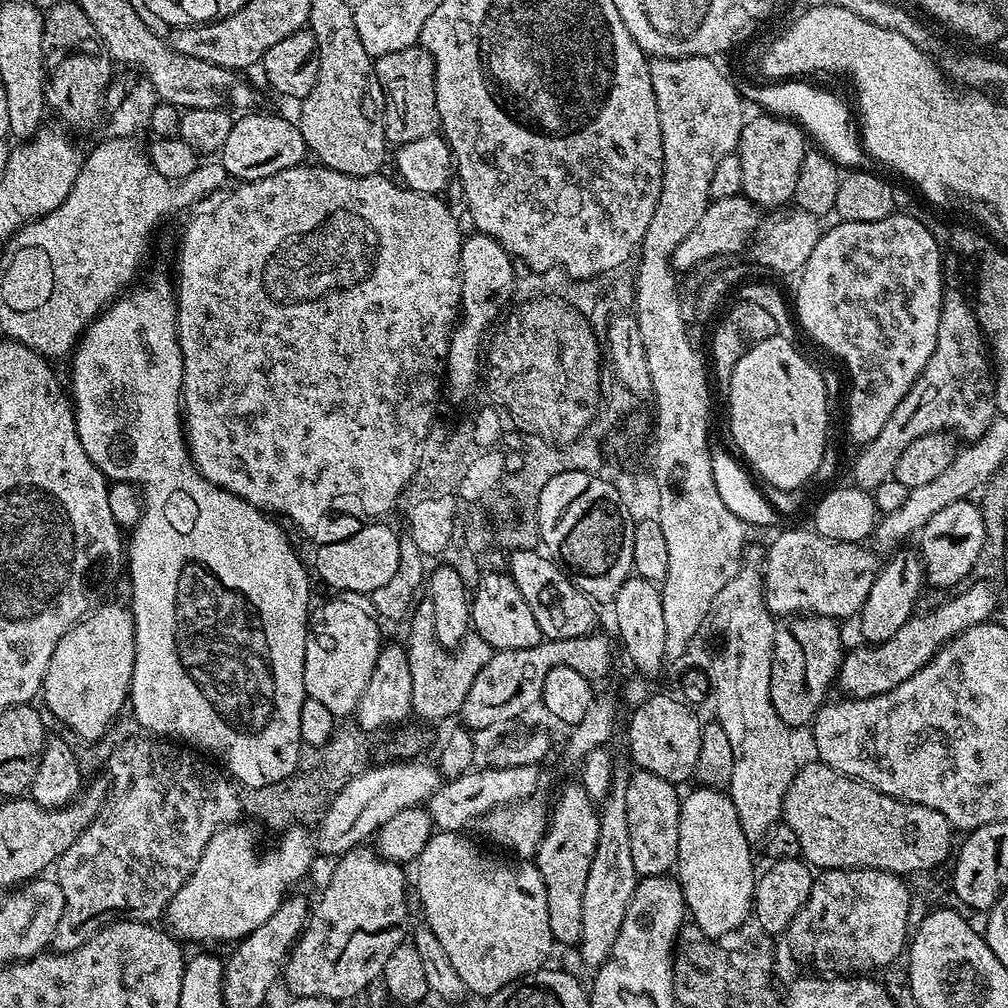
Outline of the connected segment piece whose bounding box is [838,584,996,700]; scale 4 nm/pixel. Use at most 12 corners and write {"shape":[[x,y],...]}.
{"shape":[[972,584],[914,614],[880,644],[845,651],[838,688],[894,690],[959,632],[993,619],[996,592]]}

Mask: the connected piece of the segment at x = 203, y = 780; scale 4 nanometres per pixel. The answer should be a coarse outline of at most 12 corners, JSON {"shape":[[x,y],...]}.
{"shape":[[139,734],[54,865],[51,947],[156,922],[241,819],[219,767]]}

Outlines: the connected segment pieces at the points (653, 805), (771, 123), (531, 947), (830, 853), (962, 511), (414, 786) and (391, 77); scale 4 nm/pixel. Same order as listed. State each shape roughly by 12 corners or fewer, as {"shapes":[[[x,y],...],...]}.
{"shapes":[[[658,774],[626,786],[637,877],[676,867],[682,796]],[[759,114],[740,135],[741,193],[761,210],[793,199],[806,133]],[[437,831],[423,919],[480,998],[554,949],[540,869]],[[828,764],[797,767],[783,823],[813,869],[928,872],[951,822]],[[971,499],[918,533],[924,579],[955,589],[976,568],[983,518]],[[437,765],[369,766],[333,797],[320,836],[351,852],[440,789]],[[413,46],[375,57],[384,138],[440,128],[436,63]]]}

